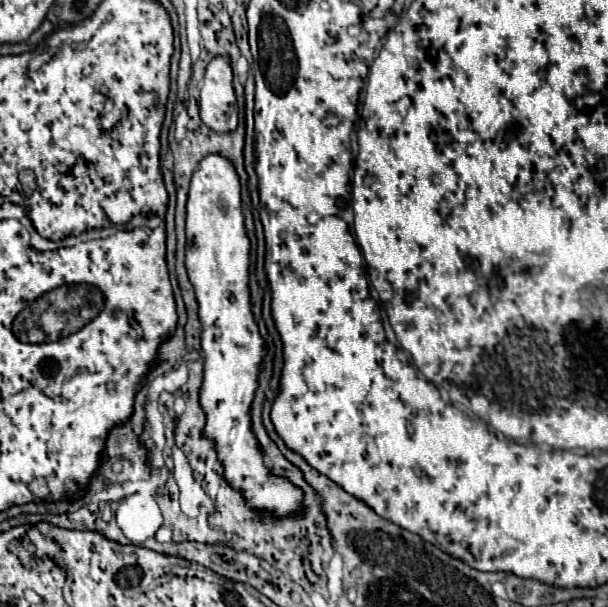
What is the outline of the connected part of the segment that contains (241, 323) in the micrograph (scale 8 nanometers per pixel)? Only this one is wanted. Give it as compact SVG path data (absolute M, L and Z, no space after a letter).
M202 158L192 176L186 203L186 239L186 269L196 290L204 328L204 382L200 390L200 404L206 412L204 434L216 440L228 484L240 490L250 506L286 516L300 508L302 492L264 468L264 456L250 430L250 404L258 386L256 378L264 356L264 342L250 310L250 240L240 210L240 182L226 158Z

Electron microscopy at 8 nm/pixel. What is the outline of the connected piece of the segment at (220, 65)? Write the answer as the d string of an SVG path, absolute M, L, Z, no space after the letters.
M222 56L212 60L206 68L200 88L200 118L214 132L230 132L238 126L232 68Z

